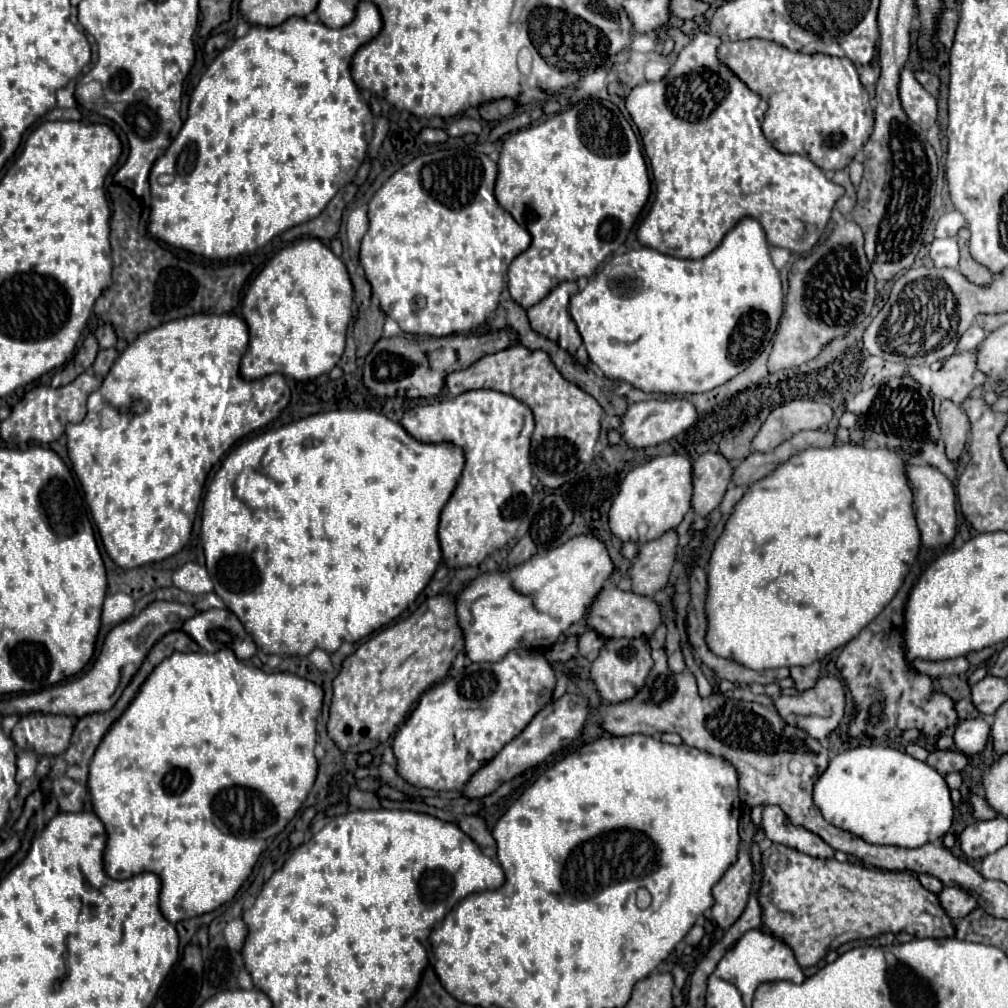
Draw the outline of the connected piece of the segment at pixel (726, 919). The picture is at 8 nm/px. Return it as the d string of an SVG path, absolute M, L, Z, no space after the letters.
M748 850L738 854L738 860L726 870L722 880L712 888L714 906L710 910L710 918L716 922L718 928L728 930L744 912L748 894L752 888L754 868L750 862Z

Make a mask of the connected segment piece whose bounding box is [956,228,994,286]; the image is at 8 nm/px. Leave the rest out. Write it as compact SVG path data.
M962 228L956 236L958 244L960 244L960 266L958 270L970 280L970 282L976 282L978 286L988 286L988 282L992 282L992 274L980 266L976 260L972 260L970 252L968 252L968 238L970 238L970 232L966 228Z

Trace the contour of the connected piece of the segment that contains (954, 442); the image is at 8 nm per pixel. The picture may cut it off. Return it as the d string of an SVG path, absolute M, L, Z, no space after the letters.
M944 400L938 410L938 422L946 442L946 454L950 460L956 460L966 446L968 416L964 414L964 410L960 410L958 404L954 404L952 400Z

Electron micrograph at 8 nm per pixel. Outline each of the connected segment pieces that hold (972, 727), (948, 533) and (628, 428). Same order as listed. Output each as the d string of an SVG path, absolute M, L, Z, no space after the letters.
M974 718L958 724L954 732L954 742L956 748L964 754L978 754L984 750L988 736L990 736L990 726L984 722L984 718Z
M906 466L906 474L912 484L914 492L914 506L916 506L916 520L918 528L922 534L922 544L926 548L938 548L938 546L948 546L954 536L956 536L956 494L948 478L940 474L932 466Z
M672 398L672 400L648 400L648 402L636 402L630 404L628 410L622 416L622 438L626 446L630 448L646 448L656 446L660 442L668 442L674 436L682 434L686 428L690 428L696 420L694 406L684 398Z

